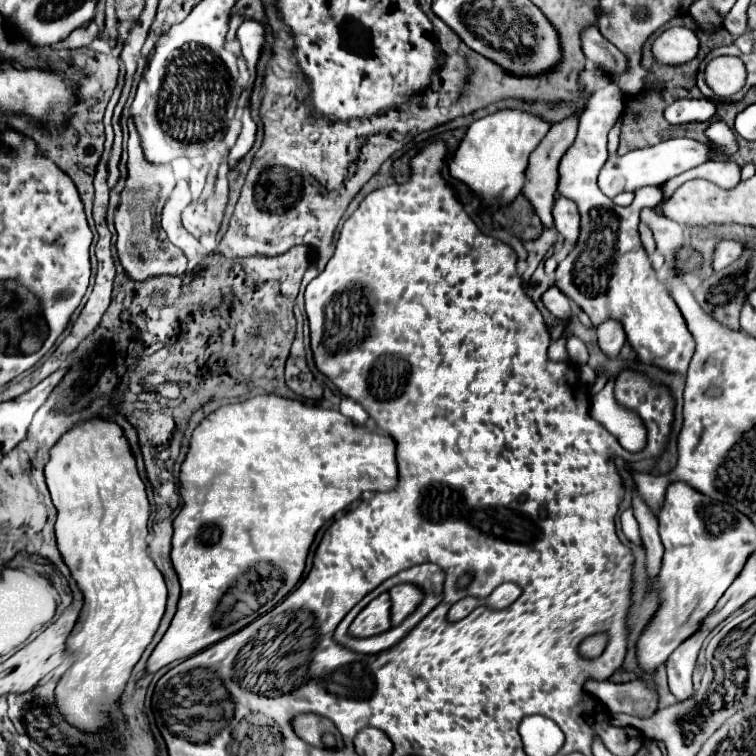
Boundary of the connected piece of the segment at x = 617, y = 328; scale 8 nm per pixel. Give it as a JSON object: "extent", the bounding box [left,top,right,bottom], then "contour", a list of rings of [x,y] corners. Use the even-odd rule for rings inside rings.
{"extent":[598,319,626,357],"contour":[[[606,319],[598,327],[598,343],[600,343],[600,349],[604,353],[608,353],[610,357],[616,357],[620,353],[624,341],[626,341],[626,333],[624,333],[624,327],[622,327],[620,321]]]}

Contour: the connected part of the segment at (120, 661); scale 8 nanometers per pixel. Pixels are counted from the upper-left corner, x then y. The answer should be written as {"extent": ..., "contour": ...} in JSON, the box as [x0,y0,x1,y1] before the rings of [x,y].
{"extent":[46,417,166,731],"contour":[[[92,417],[92,419],[84,419],[80,423],[76,423],[72,429],[68,429],[60,439],[58,443],[50,449],[50,459],[46,463],[46,483],[48,483],[48,489],[50,489],[50,495],[52,495],[52,501],[58,509],[58,521],[56,521],[56,539],[58,539],[58,549],[62,553],[62,559],[64,563],[70,567],[72,571],[72,577],[76,579],[80,591],[84,593],[84,607],[80,611],[80,619],[72,631],[72,635],[68,637],[68,651],[72,655],[76,655],[76,663],[64,673],[64,677],[60,679],[58,687],[56,687],[56,703],[58,703],[58,709],[60,713],[68,719],[68,723],[72,723],[74,727],[80,727],[82,731],[90,731],[94,729],[94,725],[98,727],[104,727],[110,719],[110,711],[118,709],[118,697],[120,693],[124,691],[124,685],[132,673],[132,667],[138,663],[138,659],[142,657],[144,649],[150,645],[158,625],[160,625],[160,619],[164,615],[164,607],[166,607],[166,585],[164,585],[164,579],[160,575],[160,571],[156,571],[156,565],[152,565],[152,559],[148,557],[148,547],[146,547],[146,525],[148,525],[148,517],[150,517],[150,503],[148,503],[148,495],[146,495],[146,485],[144,481],[140,479],[138,475],[138,467],[136,467],[136,459],[132,455],[132,449],[130,449],[130,443],[124,435],[124,429],[114,423],[114,421],[108,421],[108,419],[102,419],[102,417]]]}

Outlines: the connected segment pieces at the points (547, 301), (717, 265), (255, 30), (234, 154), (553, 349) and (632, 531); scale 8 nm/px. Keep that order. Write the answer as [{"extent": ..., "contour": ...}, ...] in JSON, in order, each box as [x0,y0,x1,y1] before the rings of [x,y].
[{"extent":[544,287,572,321],"contour":[[[550,287],[546,293],[544,293],[544,305],[560,319],[568,321],[568,317],[572,315],[572,301],[558,289],[558,287]]]},{"extent":[712,239,742,271],"contour":[[[720,239],[714,247],[714,257],[712,257],[712,267],[714,271],[724,269],[726,265],[730,265],[736,257],[740,257],[742,253],[742,245],[734,239]]]},{"extent":[238,17,266,73],"contour":[[[248,17],[240,27],[238,27],[238,39],[242,43],[242,53],[248,61],[248,69],[250,73],[255,73],[256,65],[260,55],[262,55],[262,47],[266,43],[266,27],[260,21],[254,21],[252,17]]]},{"extent":[228,111,256,169],"contour":[[[244,111],[242,115],[242,133],[240,133],[236,145],[232,147],[230,155],[228,155],[230,169],[236,169],[238,167],[238,163],[244,159],[244,155],[252,149],[254,141],[256,141],[256,121],[252,119],[250,111]]]},{"extent":[550,335,568,361],"contour":[[[566,335],[560,337],[560,341],[550,345],[550,359],[554,361],[568,361],[568,351],[566,351]]]},{"extent":[620,509,642,545],"contour":[[[626,509],[626,511],[620,515],[620,523],[622,523],[622,531],[624,531],[626,539],[632,541],[632,543],[636,543],[636,545],[642,545],[640,531],[638,531],[638,521],[634,519],[632,509]]]}]

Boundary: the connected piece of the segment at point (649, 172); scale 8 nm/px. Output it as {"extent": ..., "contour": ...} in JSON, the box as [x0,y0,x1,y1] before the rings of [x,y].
{"extent":[598,137,714,197],"contour":[[[676,137],[676,139],[668,139],[662,141],[654,147],[644,147],[644,149],[636,149],[630,151],[626,155],[612,155],[606,165],[602,167],[600,175],[598,175],[598,187],[606,197],[616,197],[622,191],[636,191],[640,187],[646,185],[662,185],[668,179],[694,169],[702,163],[708,163],[714,155],[714,149],[710,143],[702,143],[696,139],[686,139],[686,137]]]}

